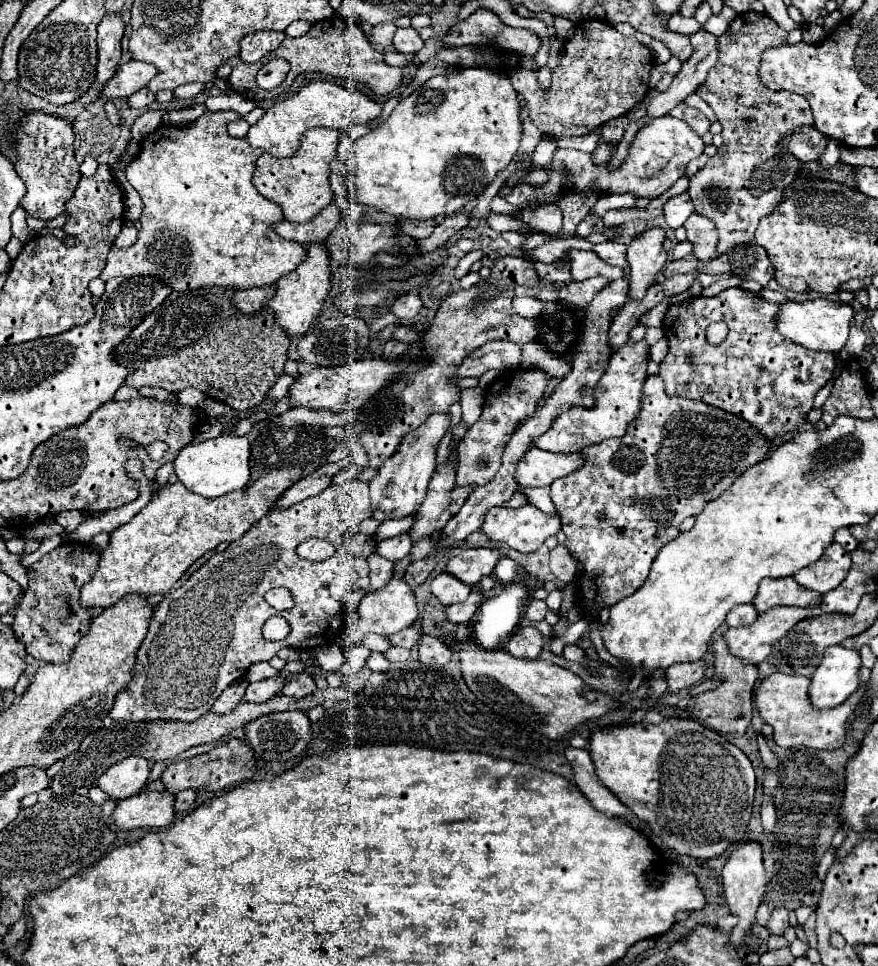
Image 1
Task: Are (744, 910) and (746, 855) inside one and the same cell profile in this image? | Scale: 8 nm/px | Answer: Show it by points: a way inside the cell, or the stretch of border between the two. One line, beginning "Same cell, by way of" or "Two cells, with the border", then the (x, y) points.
Same cell, by way of (743, 901)

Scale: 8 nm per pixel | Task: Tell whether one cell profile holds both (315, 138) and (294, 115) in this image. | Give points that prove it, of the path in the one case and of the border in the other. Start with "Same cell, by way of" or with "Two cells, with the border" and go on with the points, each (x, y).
Two cells, with the border (265, 152), (277, 158), (291, 157), (300, 148), (302, 137), (305, 136), (306, 131), (316, 127), (327, 127), (337, 129), (340, 132)

